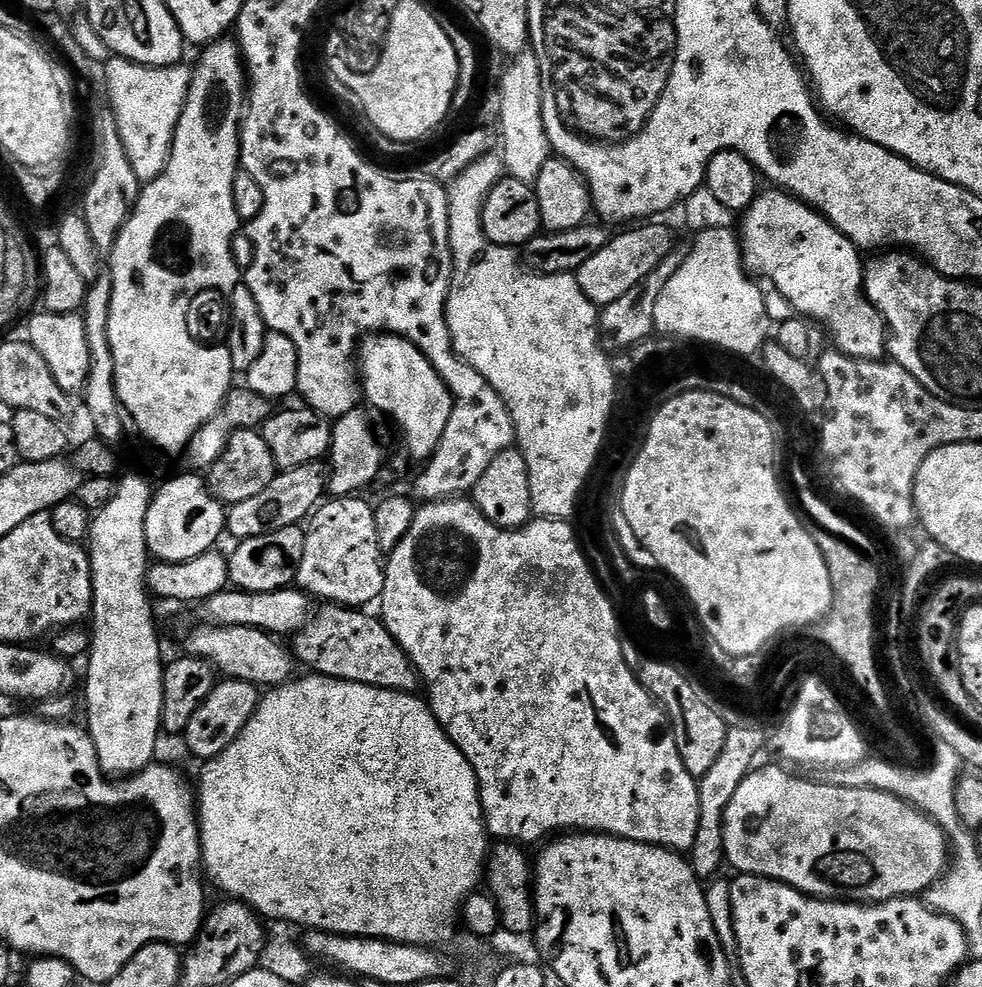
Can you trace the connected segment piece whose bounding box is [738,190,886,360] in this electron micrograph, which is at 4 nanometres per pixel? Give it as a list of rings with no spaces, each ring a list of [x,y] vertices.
[[[783,190],[771,191],[757,195],[738,227],[745,269],[769,276],[771,287],[781,292],[801,317],[821,320],[832,331],[833,345],[839,351],[863,360],[881,359],[886,352],[886,329],[880,311],[864,294],[861,249],[803,200]]]

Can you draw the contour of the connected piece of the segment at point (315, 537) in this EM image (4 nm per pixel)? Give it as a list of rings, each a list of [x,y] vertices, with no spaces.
[[[355,495],[329,499],[329,504],[321,503],[306,524],[304,537],[306,550],[302,554],[302,566],[296,575],[296,584],[309,597],[321,596],[321,601],[342,604],[350,608],[363,609],[372,606],[384,592],[385,561],[378,546],[378,530],[374,526],[374,508]]]

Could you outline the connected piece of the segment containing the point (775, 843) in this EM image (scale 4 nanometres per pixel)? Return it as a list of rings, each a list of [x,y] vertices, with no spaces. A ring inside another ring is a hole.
[[[760,768],[748,773],[748,777],[738,786],[734,798],[730,798],[730,806],[726,810],[724,819],[724,855],[729,865],[733,864],[740,874],[750,876],[765,876],[767,880],[780,880],[789,884],[805,896],[816,896],[819,900],[839,900],[853,904],[881,904],[887,900],[896,900],[899,896],[919,897],[928,891],[947,873],[950,867],[950,841],[944,832],[928,817],[925,812],[912,804],[907,804],[889,792],[877,788],[850,788],[846,784],[829,782],[829,784],[815,784],[812,780],[799,780],[791,776],[784,768]]]

